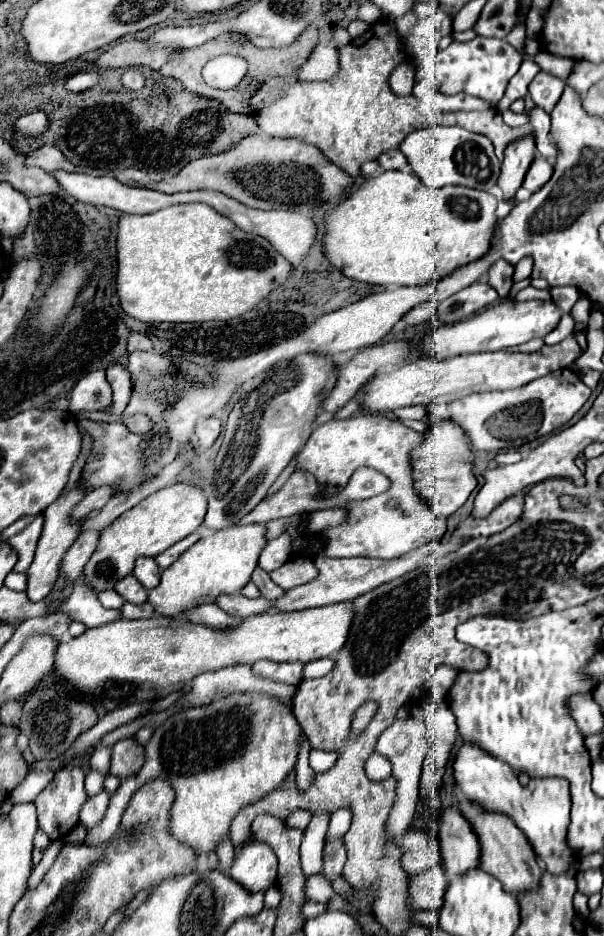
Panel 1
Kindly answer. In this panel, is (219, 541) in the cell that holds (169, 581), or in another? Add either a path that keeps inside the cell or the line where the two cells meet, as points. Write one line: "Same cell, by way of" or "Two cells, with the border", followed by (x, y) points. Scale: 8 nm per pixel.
Same cell, by way of (185, 579), (201, 562)

